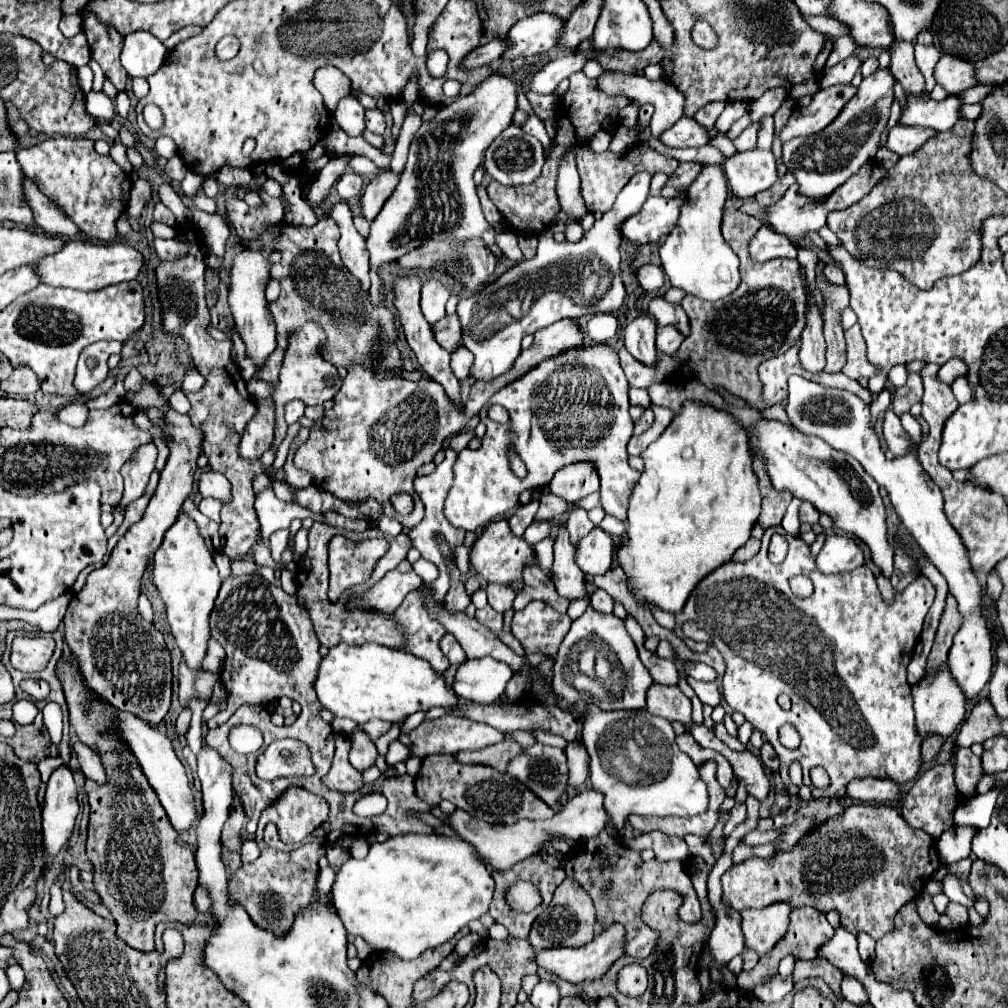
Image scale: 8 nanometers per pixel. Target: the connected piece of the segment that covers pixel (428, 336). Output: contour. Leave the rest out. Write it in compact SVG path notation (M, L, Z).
M405 277L405 279L399 279L397 283L397 299L395 299L395 307L399 311L399 319L401 319L401 325L403 325L403 333L405 333L405 339L409 343L409 347L413 349L421 369L431 377L435 379L437 383L443 385L443 389L447 391L447 395L455 401L459 401L459 379L455 379L451 367L449 367L449 351L443 351L439 347L439 343L435 343L435 337L431 333L431 327L427 327L427 321L423 319L423 313L419 311L419 291L421 291L421 281L415 279L415 277Z

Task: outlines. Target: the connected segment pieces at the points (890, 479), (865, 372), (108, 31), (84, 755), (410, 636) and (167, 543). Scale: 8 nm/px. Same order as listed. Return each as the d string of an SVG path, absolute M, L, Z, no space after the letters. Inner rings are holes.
M793 375L789 379L789 403L785 407L789 419L793 421L793 425L807 433L807 435L815 435L825 439L831 447L847 451L849 455L853 455L863 469L881 485L887 489L889 499L893 503L893 509L901 521L901 525L913 535L913 539L919 543L919 547L923 549L923 553L927 555L927 559L941 571L941 575L947 579L949 583L949 593L957 599L959 603L959 613L963 617L963 623L959 627L959 631L955 633L953 639L953 647L949 651L949 667L951 673L955 673L957 683L961 685L963 693L967 699L973 699L979 695L979 691L985 687L985 683L991 677L991 667L993 667L993 635L987 627L987 621L983 617L983 609L981 609L981 599L983 599L983 589L973 573L973 567L969 563L969 553L967 547L963 545L961 535L955 531L955 527L949 523L949 519L945 517L943 511L943 495L939 491L939 487L935 487L935 483L931 481L931 477L923 471L921 463L917 459L911 459L909 455L903 459L895 459L889 461L877 441L877 435L873 429L869 429L869 405L865 405L859 397L855 397L849 391L839 391L839 389L827 389L821 387L813 381L807 381L799 375ZM823 399L833 399L833 401L841 401L845 405L847 411L847 419L829 419L825 421L825 411L819 413L809 413L805 411L805 405L813 403L813 401L823 401Z
M855 324L851 329L846 330L844 336L847 346L847 363L842 373L854 380L860 377L866 377L867 379L873 377L879 371L879 367L875 367L867 359L860 325Z
M91 11L91 19L83 19L83 27L85 27L87 41L91 45L91 51L93 51L93 59L101 65L101 69L105 71L105 77L119 91L123 91L123 83L127 79L127 73L119 61L123 35L119 35L115 27L103 25L93 11Z
M75 741L71 747L73 747L73 751L75 751L77 759L79 759L83 775L89 777L89 779L93 779L93 781L97 781L97 783L105 783L105 771L101 767L99 757L91 751L91 747L87 747L81 741Z
M419 589L411 591L403 599L395 617L397 617L397 623L401 623L405 631L405 639L407 639L405 651L411 651L417 657L427 659L431 667L435 667L435 671L443 673L449 667L449 661L439 649L439 639L447 631L439 621L427 615Z
M179 515L175 525L165 533L161 547L153 553L153 583L165 601L167 621L183 659L189 667L201 667L209 639L209 613L221 587L221 577L191 519Z

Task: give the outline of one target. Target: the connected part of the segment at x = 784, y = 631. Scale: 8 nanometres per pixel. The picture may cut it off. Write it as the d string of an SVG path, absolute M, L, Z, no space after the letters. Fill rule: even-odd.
M771 527L765 531L761 549L753 559L743 563L729 559L697 583L685 607L675 615L673 633L695 653L705 653L709 643L695 643L693 639L687 639L681 631L681 623L695 621L709 633L713 645L727 663L727 671L723 675L723 697L735 711L743 713L747 721L763 731L766 740L775 747L780 761L779 775L790 795L795 795L799 787L791 783L789 765L799 761L803 767L803 785L811 789L813 797L845 797L845 785L855 777L879 777L905 783L919 771L921 737L915 727L907 665L933 599L935 595L931 581L925 575L919 575L915 583L909 583L901 593L895 593L893 603L885 603L869 567L825 575L817 569L815 555L811 555L809 545L805 545L799 537L789 535L783 527ZM773 533L783 533L783 537L789 541L787 559L779 565L773 565L767 559L769 537ZM797 573L807 575L815 585L813 595L807 599L797 599L789 589L787 579ZM781 693L791 697L793 705L789 711L781 711L777 705L777 697ZM785 723L791 723L801 735L801 745L793 751L779 743L779 729ZM813 767L823 767L827 771L831 781L829 787L813 787L809 779L809 769Z

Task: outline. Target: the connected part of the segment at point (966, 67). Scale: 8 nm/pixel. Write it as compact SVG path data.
M943 55L935 67L935 81L949 93L957 95L973 85L977 85L975 79L975 63L963 61L953 55Z

